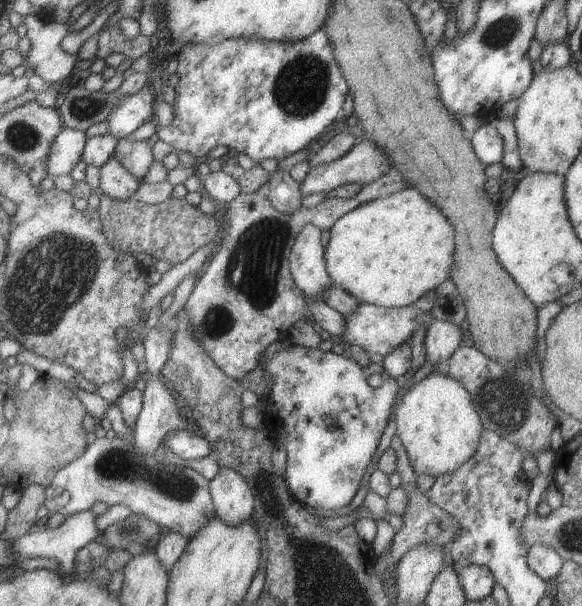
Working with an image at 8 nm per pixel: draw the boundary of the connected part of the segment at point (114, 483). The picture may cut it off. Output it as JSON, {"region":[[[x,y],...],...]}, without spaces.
{"region":[[[115,436],[113,439],[106,437],[95,439],[77,460],[60,468],[51,480],[51,484],[44,487],[43,504],[48,510],[48,516],[57,513],[68,517],[73,513],[89,510],[95,501],[102,502],[107,507],[113,504],[128,506],[131,513],[144,514],[164,530],[179,533],[187,540],[193,538],[198,530],[214,516],[208,480],[193,469],[168,464],[164,460],[156,460],[154,454],[144,453],[136,447],[131,438],[124,439],[120,436]]]}

